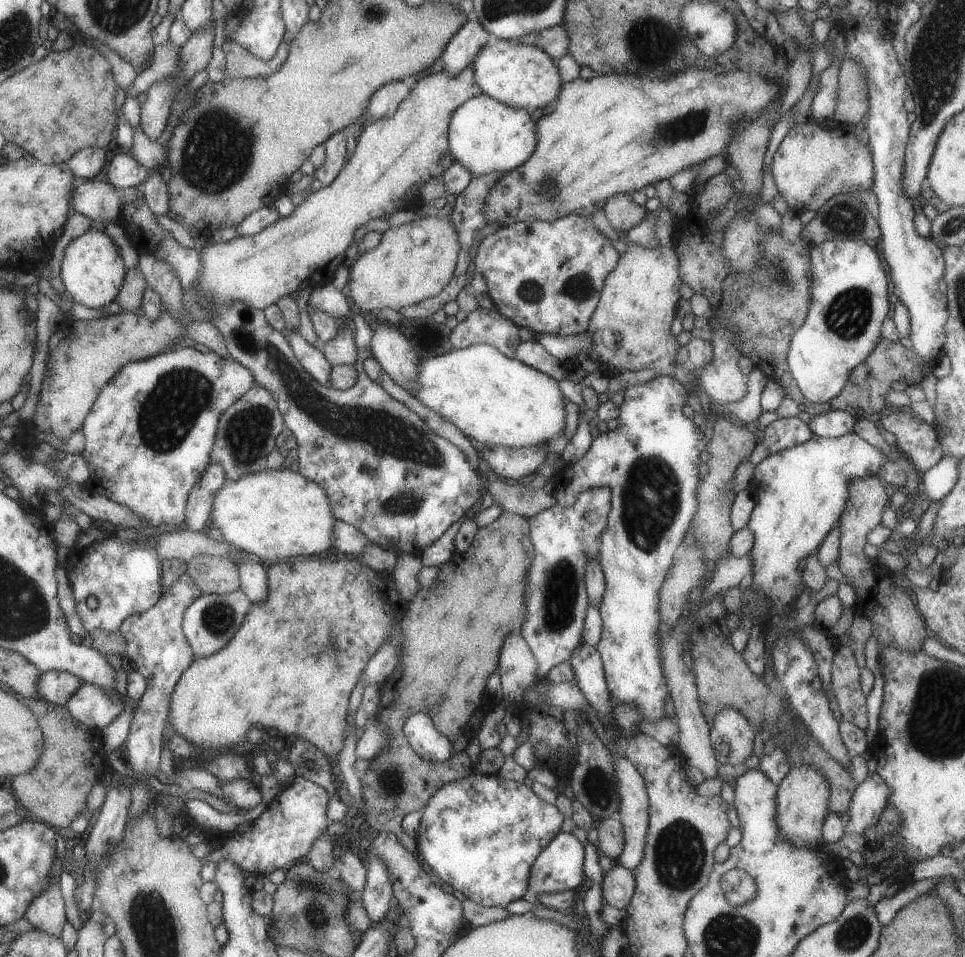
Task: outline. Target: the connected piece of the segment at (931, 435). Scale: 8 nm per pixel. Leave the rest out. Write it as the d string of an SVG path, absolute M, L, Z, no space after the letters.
M888 408L879 416L879 422L887 432L893 434L895 438L894 448L911 462L917 474L929 470L942 457L942 448L939 441L937 441L935 426L918 419L910 411L904 409L900 412Z

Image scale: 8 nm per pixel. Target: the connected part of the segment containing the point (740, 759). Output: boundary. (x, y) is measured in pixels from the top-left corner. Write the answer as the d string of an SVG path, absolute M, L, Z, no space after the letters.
M731 708L722 709L710 728L710 746L718 765L741 766L753 757L753 728Z

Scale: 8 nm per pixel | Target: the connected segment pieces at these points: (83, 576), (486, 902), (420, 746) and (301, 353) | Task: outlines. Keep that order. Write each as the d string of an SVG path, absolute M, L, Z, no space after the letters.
M92 524L89 528L81 530L67 559L68 565L65 570L75 600L76 612L87 632L92 629L116 632L125 618L146 612L162 596L161 559L149 545L123 543L116 538L115 533L107 533Z
M482 770L480 773L469 774L462 780L445 784L427 800L427 804L425 804L425 808L421 812L419 830L417 830L417 836L415 836L415 842L417 842L415 848L417 848L417 854L431 868L439 882L445 887L451 886L455 894L460 898L472 901L483 907L505 907L509 902L522 899L526 895L531 864L535 862L536 856L549 844L549 841L553 840L561 832L559 829L561 828L562 819L562 814L553 804L546 804L537 798L531 788L527 788L522 782L503 780L497 773L486 773Z
M422 713L404 720L403 733L415 755L427 762L445 762L451 756L451 743L434 733L432 722Z
M296 329L285 332L285 338L293 355L297 358L298 364L311 376L311 379L330 389L330 371L332 367L320 352L320 347L307 344Z

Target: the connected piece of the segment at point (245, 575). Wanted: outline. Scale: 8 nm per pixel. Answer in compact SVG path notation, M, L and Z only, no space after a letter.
M247 557L237 564L240 592L251 604L264 604L268 594L267 574L261 561Z

